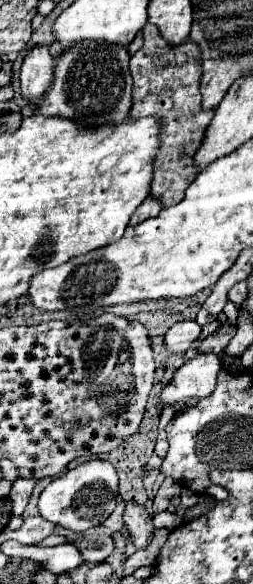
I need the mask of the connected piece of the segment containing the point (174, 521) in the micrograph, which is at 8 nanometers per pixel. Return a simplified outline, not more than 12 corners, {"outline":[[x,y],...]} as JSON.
{"outline":[[176,513],[154,515],[154,525],[174,529],[180,525]]}

